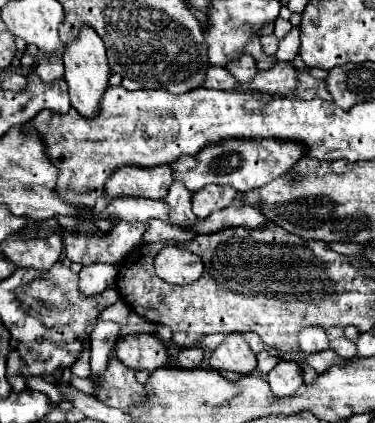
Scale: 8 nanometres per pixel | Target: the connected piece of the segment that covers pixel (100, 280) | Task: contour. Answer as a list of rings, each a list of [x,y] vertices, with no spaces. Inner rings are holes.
[[[93,262],[89,266],[83,266],[83,270],[79,272],[79,290],[83,292],[83,296],[91,296],[91,294],[99,294],[105,288],[115,284],[115,274],[117,274],[117,266],[115,264],[103,264],[103,262]]]

